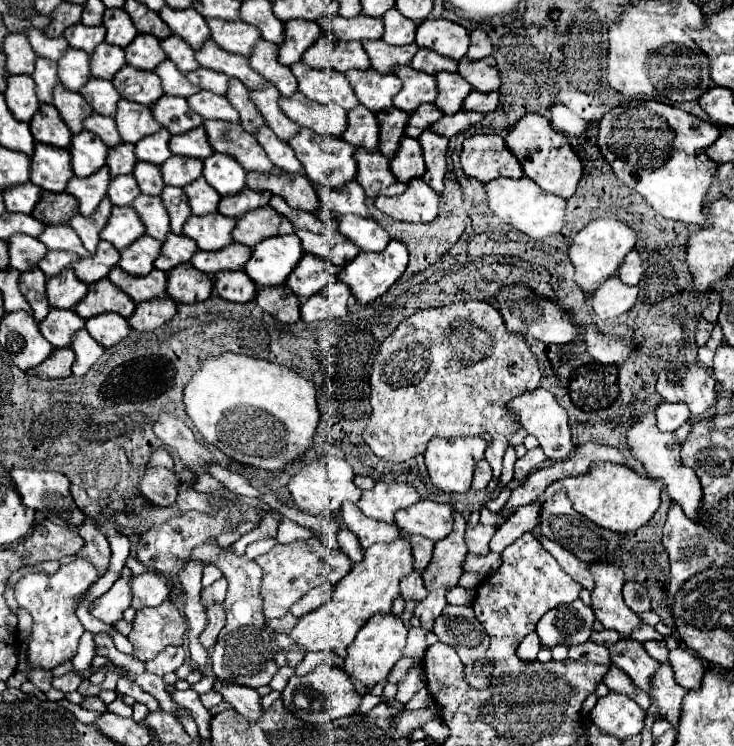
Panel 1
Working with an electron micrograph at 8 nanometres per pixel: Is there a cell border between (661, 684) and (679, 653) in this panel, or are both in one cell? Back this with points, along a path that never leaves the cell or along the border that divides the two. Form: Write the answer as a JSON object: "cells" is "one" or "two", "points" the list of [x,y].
{"cells":"two","points":[[669,663],[672,667],[672,670],[674,671],[676,682],[678,682],[680,686],[687,688],[689,691]]}

